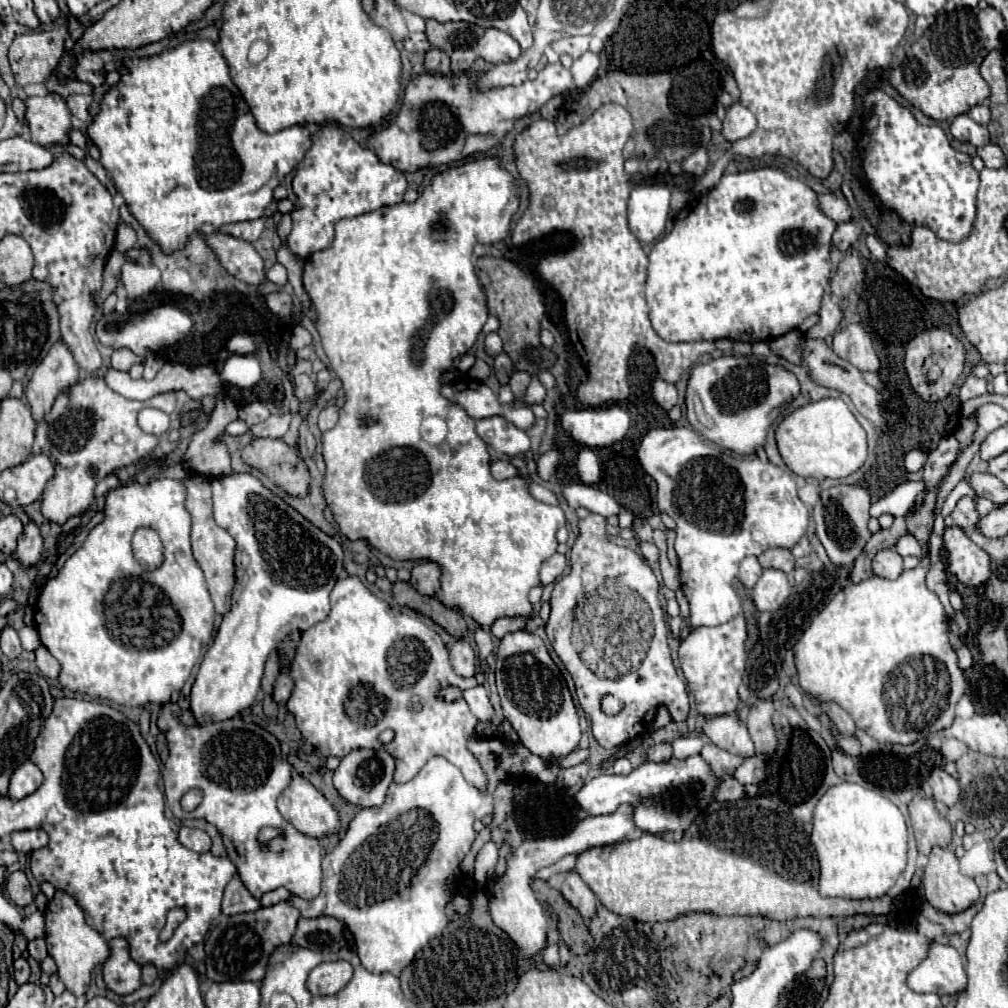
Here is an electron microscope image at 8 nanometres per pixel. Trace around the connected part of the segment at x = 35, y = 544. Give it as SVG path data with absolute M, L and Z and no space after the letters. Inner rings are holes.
M29 520L19 536L19 546L17 546L17 562L21 566L33 566L41 560L43 556L43 538L41 538L41 528L35 520Z

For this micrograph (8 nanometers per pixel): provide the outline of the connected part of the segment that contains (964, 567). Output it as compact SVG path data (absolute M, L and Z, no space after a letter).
M947 528L943 546L949 552L949 570L961 584L979 586L989 578L989 556L977 544L971 544L961 528Z

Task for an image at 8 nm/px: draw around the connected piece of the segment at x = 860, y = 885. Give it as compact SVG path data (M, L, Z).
M853 782L831 786L813 812L811 842L821 866L821 896L879 898L889 892L907 864L907 824L885 796Z

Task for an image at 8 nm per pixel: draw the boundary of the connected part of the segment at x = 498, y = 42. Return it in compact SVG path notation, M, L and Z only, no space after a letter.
M487 28L485 34L477 40L477 52L485 62L499 64L517 58L521 54L521 46L507 32Z

